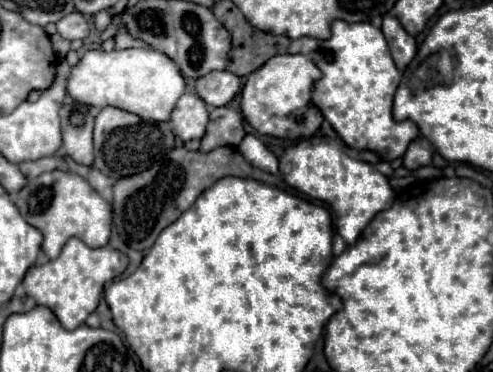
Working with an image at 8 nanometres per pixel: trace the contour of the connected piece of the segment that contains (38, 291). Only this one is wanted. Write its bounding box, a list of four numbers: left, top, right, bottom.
[22,237,129,329]

